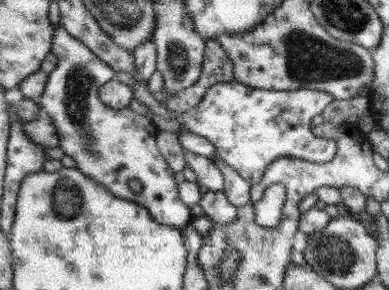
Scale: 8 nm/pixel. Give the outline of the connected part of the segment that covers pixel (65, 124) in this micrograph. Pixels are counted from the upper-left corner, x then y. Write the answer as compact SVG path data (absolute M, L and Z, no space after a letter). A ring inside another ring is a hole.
M60 22L59 27L54 28L52 33L51 52L57 57L57 66L48 75L45 90L37 104L51 116L53 125L58 131L59 148L63 153L75 160L76 168L83 175L93 179L93 182L101 184L103 188L107 188L113 196L145 207L157 223L171 227L183 227L189 224L192 221L191 211L183 202L179 201L177 183L173 178L175 171L168 166L158 150L156 144L158 129L154 123L143 115L135 114L130 109L117 110L107 107L99 99L99 89L112 80L116 72L98 59L87 46L71 37ZM131 179L138 179L141 182L143 186L141 193L135 193L130 189L129 181Z

